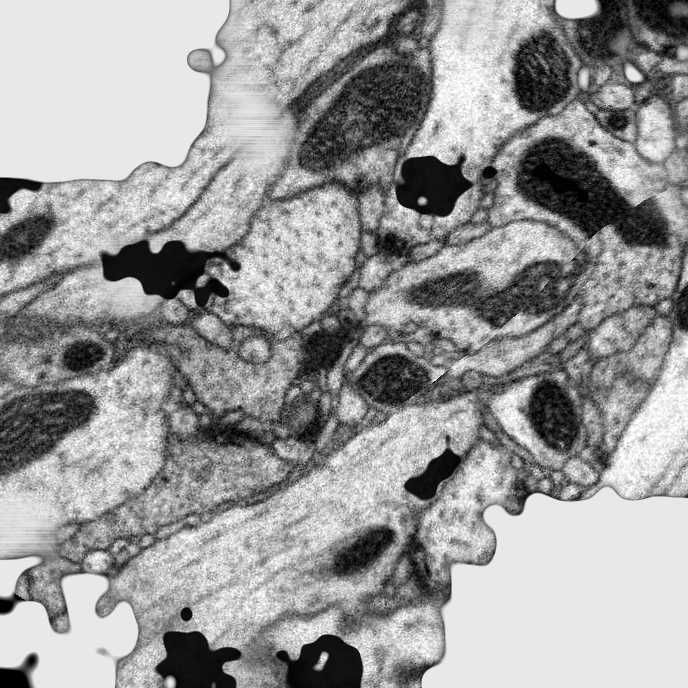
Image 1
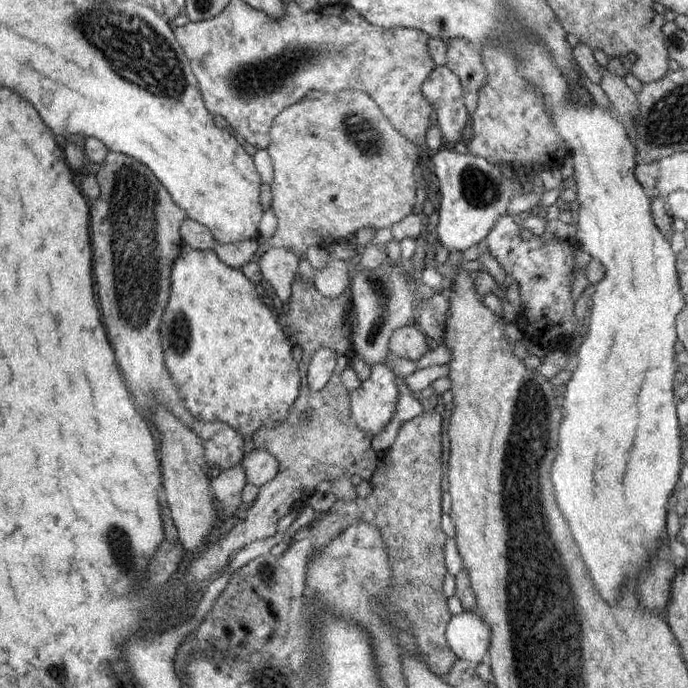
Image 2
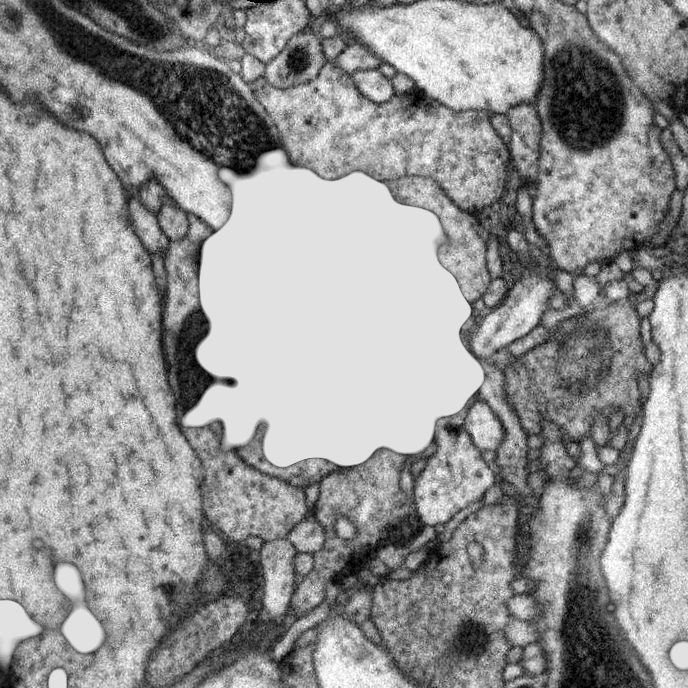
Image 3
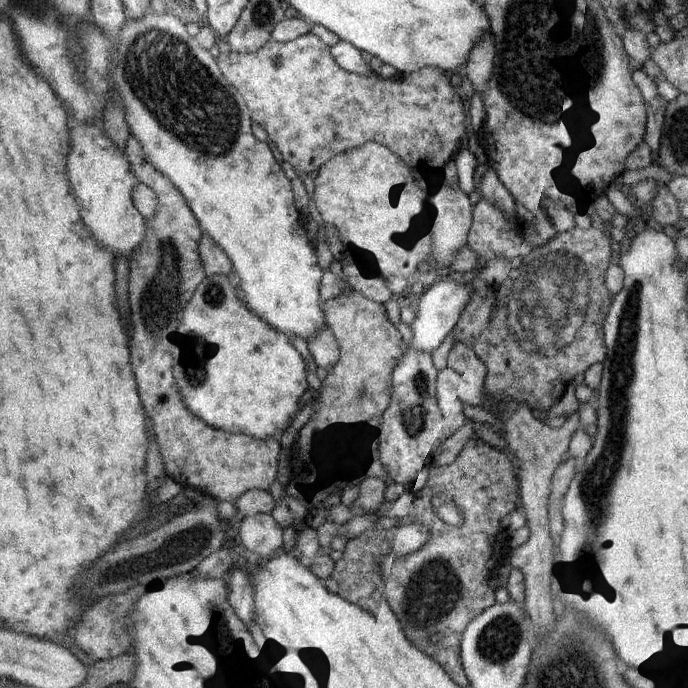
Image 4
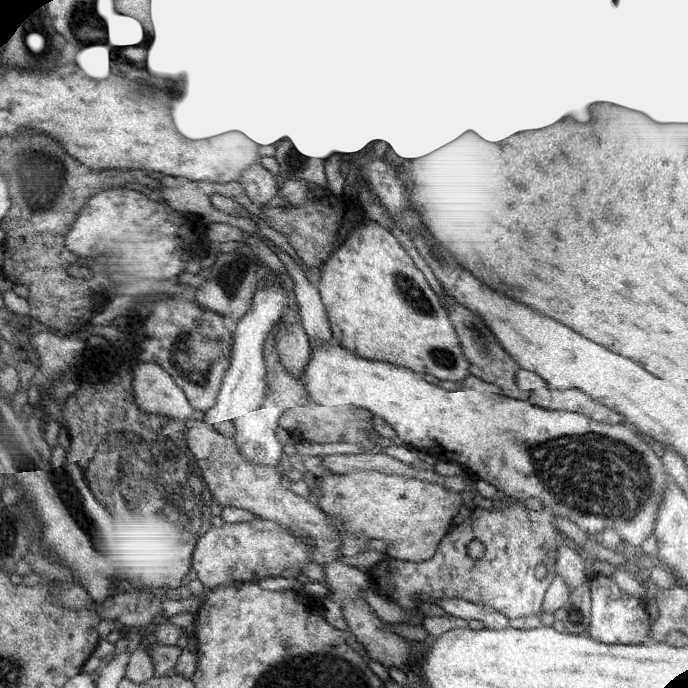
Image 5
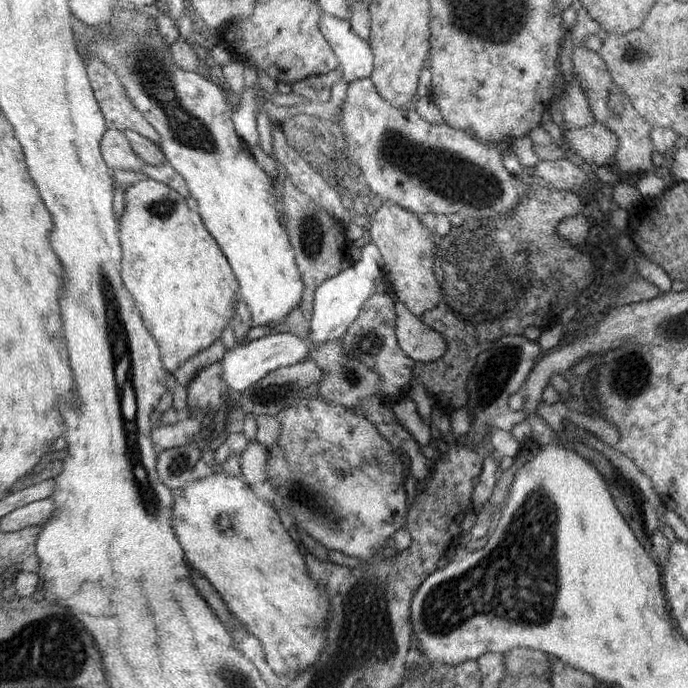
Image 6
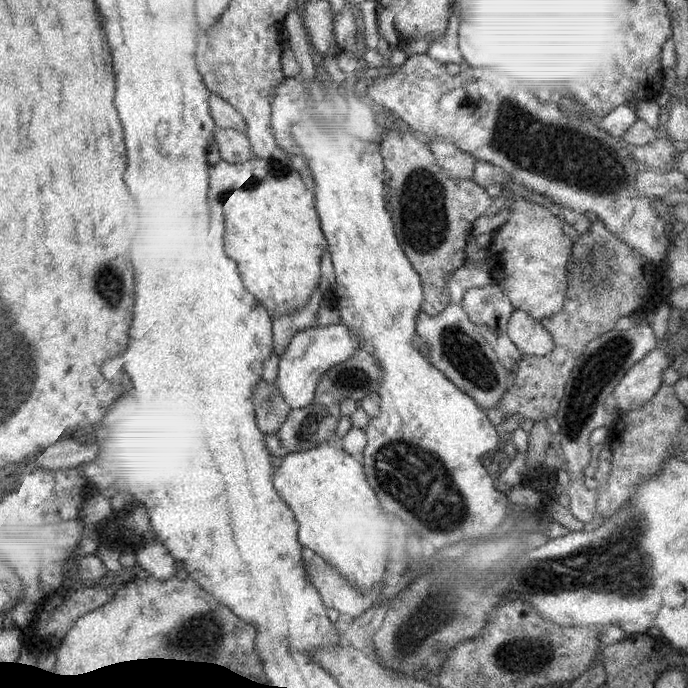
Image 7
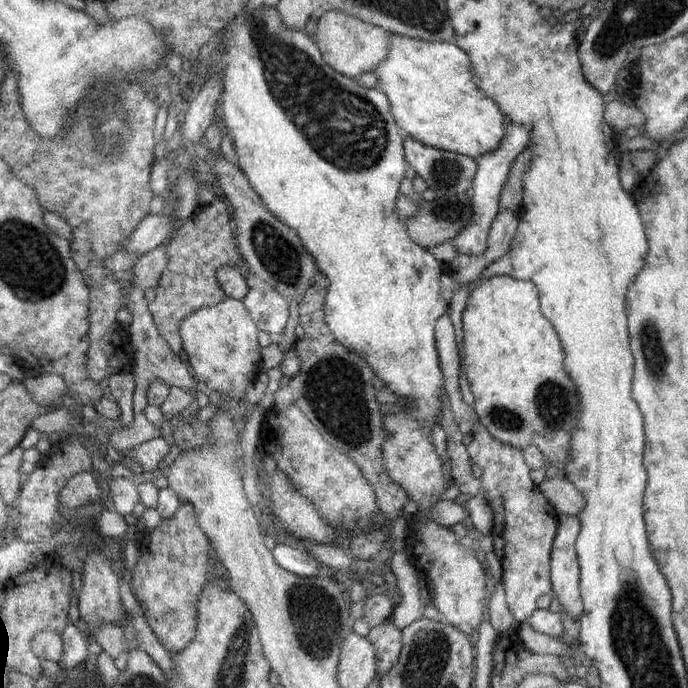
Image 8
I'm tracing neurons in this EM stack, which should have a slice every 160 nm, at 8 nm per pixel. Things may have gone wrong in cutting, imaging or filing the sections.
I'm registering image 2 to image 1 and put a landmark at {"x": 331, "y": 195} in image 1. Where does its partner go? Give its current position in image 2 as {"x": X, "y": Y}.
{"x": 186, "y": 284}

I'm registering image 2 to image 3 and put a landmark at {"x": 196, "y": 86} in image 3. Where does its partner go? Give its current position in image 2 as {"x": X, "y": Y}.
{"x": 122, "y": 23}

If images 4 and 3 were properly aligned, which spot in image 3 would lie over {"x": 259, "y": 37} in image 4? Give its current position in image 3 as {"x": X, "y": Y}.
{"x": 302, "y": 73}

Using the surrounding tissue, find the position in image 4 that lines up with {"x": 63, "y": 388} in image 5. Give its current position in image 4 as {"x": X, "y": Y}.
{"x": 548, "y": 420}

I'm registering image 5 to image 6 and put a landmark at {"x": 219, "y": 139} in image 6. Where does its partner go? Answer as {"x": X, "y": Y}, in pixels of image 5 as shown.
{"x": 483, "y": 451}

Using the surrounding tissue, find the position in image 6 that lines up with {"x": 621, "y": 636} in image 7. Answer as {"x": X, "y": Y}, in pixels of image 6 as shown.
{"x": 516, "y": 656}

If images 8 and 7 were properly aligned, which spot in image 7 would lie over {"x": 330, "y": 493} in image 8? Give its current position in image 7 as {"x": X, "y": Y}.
{"x": 449, "y": 123}

